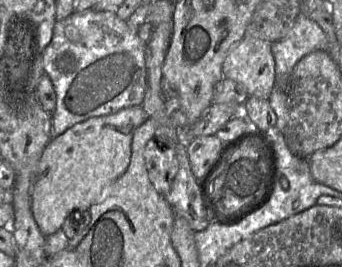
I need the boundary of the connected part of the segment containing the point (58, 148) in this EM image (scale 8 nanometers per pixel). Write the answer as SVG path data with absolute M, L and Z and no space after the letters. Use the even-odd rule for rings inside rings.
M142 106L128 107L109 115L90 118L51 139L39 161L31 195L32 213L45 237L61 229L73 211L87 211L99 202L106 194L107 187L127 171L131 160L133 133L148 119Z

